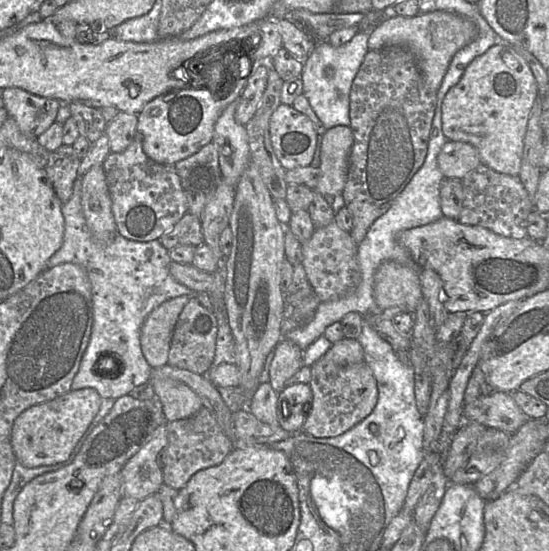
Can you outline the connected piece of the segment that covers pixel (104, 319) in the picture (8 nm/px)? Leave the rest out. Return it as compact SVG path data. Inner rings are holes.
M81 179L74 182L70 199L61 205L64 236L60 249L48 260L47 268L63 263L81 266L90 281L93 295L93 325L88 346L71 390L92 388L102 399L128 395L137 386L150 380L151 367L140 343L141 327L146 317L163 302L197 292L178 283L169 272L168 250L158 241L129 240L118 232L107 244L98 243L91 235L82 210Z

